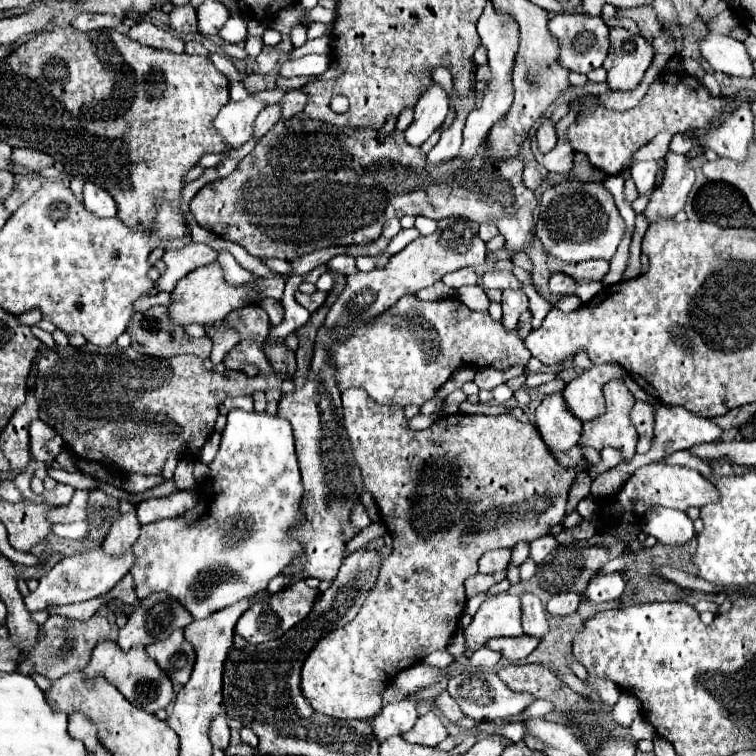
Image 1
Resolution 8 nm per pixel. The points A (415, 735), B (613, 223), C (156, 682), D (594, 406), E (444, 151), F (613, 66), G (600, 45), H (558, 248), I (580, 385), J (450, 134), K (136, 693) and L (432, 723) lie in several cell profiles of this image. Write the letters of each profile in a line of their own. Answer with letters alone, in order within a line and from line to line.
A L
B H
C K
D I
E J
F
G

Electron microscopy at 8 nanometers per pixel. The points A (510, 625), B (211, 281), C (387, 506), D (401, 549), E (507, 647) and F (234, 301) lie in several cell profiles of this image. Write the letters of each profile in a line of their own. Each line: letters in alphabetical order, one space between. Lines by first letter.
A
B F
C D
E

